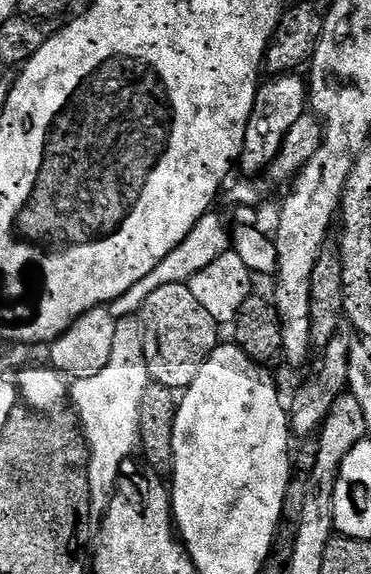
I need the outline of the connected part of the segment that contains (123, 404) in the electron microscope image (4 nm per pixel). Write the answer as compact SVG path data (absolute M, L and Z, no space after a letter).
M120 316L113 329L113 353L105 369L93 373L93 377L81 377L69 387L69 403L79 414L78 426L87 442L87 484L91 494L91 510L106 511L112 495L116 494L115 482L119 470L131 454L140 450L139 421L141 397L153 380L145 361L145 337L142 322L136 316Z

